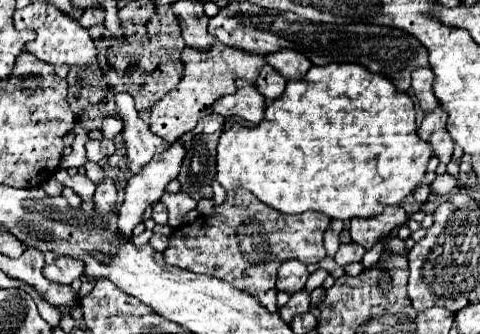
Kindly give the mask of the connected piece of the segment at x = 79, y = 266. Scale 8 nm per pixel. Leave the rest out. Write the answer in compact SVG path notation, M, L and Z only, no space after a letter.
M59 257L59 259L55 259L55 263L45 265L43 275L49 281L71 285L75 279L79 279L83 275L83 261L75 261L73 257Z

